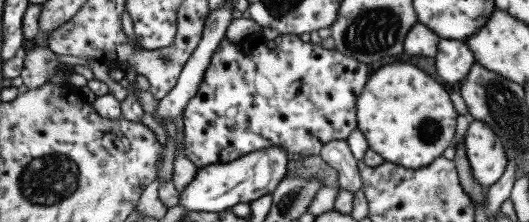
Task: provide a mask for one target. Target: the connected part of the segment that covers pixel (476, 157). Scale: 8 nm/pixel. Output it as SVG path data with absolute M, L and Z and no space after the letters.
M471 119L464 141L474 179L484 189L495 185L507 167L501 139L484 122Z

